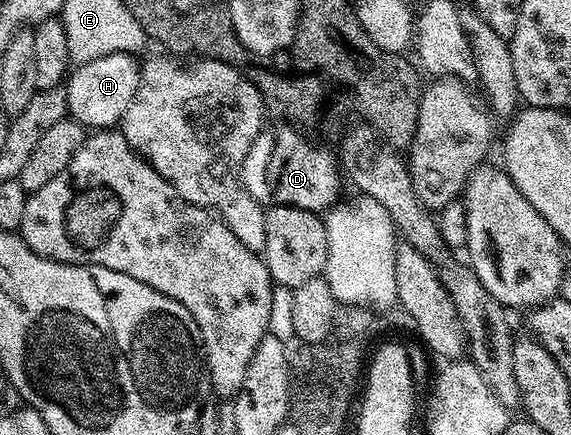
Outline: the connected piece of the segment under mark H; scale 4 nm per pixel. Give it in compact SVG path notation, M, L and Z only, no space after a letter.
M114 54L77 65L67 75L64 95L68 114L85 128L112 128L130 108L140 83L141 63L131 54Z

